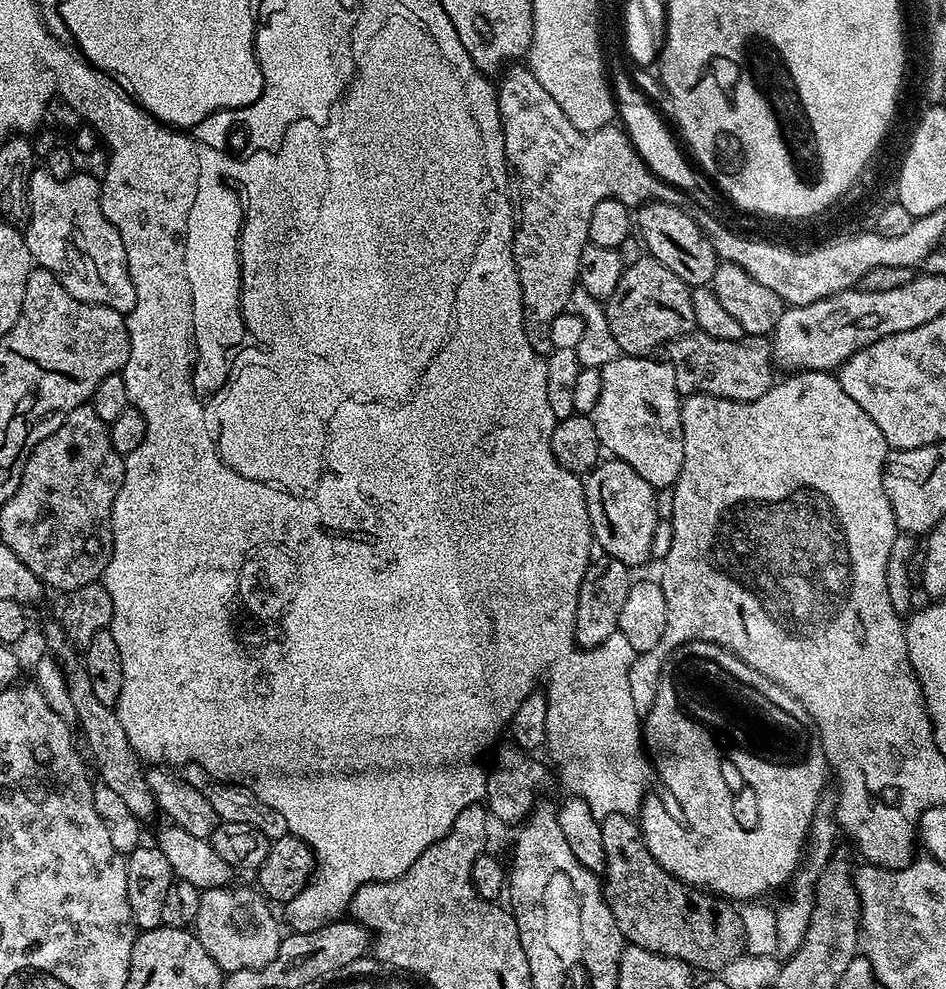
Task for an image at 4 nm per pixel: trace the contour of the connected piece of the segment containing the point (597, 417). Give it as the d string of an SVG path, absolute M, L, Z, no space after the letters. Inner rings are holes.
M621 354L617 360L601 368L602 395L598 398L598 406L594 406L590 415L594 428L598 430L601 449L605 453L626 462L626 466L634 466L634 470L642 474L642 478L646 478L652 488L668 490L680 477L684 461L684 431L680 413L682 397L674 382L674 366L670 366L664 358L652 359L656 358Z

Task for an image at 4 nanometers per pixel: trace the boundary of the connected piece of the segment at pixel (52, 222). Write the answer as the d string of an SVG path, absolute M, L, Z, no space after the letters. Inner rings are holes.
M47 170L33 171L28 178L28 206L23 234L33 261L54 274L74 298L125 314L132 312L136 301L134 282L128 273L122 238L102 214L100 181L83 174L59 180Z

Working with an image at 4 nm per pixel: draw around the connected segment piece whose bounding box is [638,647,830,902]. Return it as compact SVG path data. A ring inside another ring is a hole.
M680 647L668 657L658 682L658 694L654 694L654 702L643 713L642 739L645 749L654 754L658 780L660 776L669 794L680 803L688 828L676 824L667 806L658 797L649 795L638 813L644 844L658 866L685 885L709 888L709 893L733 902L764 898L767 892L783 889L789 883L804 857L815 807L825 787L824 779L830 776L828 759L823 751L816 750L812 757L792 762L796 764L775 764L772 761L775 759L767 755L740 750L736 768L752 787L756 808L760 811L756 828L743 828L732 813L731 798L724 796L728 784L724 781L724 764L720 761L720 748L711 736L713 733L688 728L689 713L678 699L684 684L676 680L676 660L680 660ZM716 852L724 852L724 856L716 856ZM740 852L752 852L752 856L740 856ZM784 852L796 852L796 856L784 856Z

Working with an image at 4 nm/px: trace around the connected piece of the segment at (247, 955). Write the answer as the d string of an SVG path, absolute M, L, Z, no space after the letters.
M209 888L199 900L194 931L207 954L223 973L242 969L262 969L277 956L282 939L280 926L269 907L269 901L250 888Z

